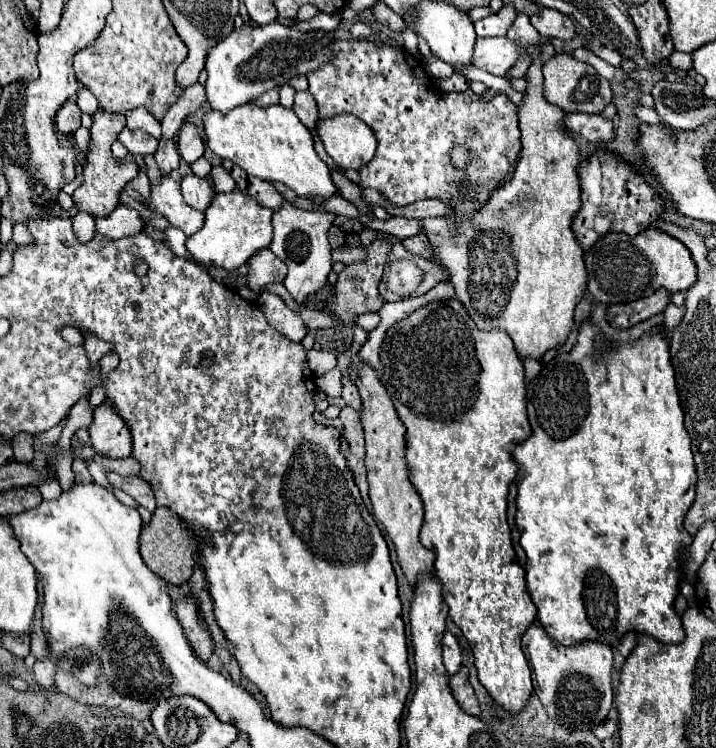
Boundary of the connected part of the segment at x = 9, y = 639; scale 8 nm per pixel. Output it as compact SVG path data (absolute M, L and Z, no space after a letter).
M5 633L1 639L1 645L11 653L25 658L30 653L30 636L17 638L12 634Z

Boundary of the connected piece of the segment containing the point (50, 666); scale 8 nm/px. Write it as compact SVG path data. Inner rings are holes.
M47 658L47 660L37 660L35 666L33 666L35 682L37 682L41 688L49 690L49 688L53 686L53 676L55 676L57 666L59 666L59 664L55 664L51 658Z

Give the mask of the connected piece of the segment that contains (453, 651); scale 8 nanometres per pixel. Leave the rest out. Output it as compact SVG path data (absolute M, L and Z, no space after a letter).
M445 632L445 638L443 638L443 664L449 674L455 674L461 666L461 650L457 646L455 636L449 632Z

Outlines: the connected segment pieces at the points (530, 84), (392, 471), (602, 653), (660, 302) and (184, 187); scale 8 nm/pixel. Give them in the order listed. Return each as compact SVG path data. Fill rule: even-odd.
M545 46L543 56L535 60L527 72L525 72L525 94L521 104L517 106L519 114L519 130L521 130L521 158L515 166L515 172L511 180L507 180L503 186L497 188L497 192L489 198L489 202L475 214L475 218L465 220L465 222L451 222L447 218L423 218L423 220L407 220L407 218L389 218L389 220L379 220L373 218L365 212L361 212L357 206L341 198L339 194L325 200L323 204L315 204L311 200L295 198L291 200L293 206L299 206L303 210L329 210L331 214L341 214L347 218L357 218L365 228L391 234L395 238L411 238L417 234L425 234L437 250L439 260L449 268L451 272L451 282L455 286L457 298L463 302L467 308L469 316L477 324L479 330L493 330L501 328L505 330L511 340L515 342L517 354L521 358L531 356L531 358L541 358L547 350L561 346L573 324L573 310L577 302L581 300L585 292L585 282L587 282L587 270L583 264L583 248L577 242L571 222L575 214L581 208L581 186L579 186L579 176L577 168L581 164L581 154L579 146L573 140L573 136L565 130L563 118L565 112L553 104L549 104L543 96L543 74L541 66L555 54L553 46Z
M357 354L351 356L351 370L355 370L355 386L363 402L363 408L359 410L359 418L365 432L365 450L367 450L365 466L367 466L369 498L373 504L373 512L375 518L385 526L389 538L393 540L399 564L409 584L413 586L419 572L433 572L435 554L419 542L419 530L423 524L423 502L407 476L405 426L397 418L395 406L387 396L377 372L371 366L367 366L367 362L361 360Z
M533 622L527 628L521 638L521 646L529 656L533 684L537 690L535 694L553 722L569 730L593 730L607 718L613 704L613 650L609 646L595 640L563 646L549 638L539 622Z
M657 290L647 298L639 298L627 304L615 304L607 308L607 320L611 322L611 326L615 328L631 328L643 320L649 320L661 312L665 312L669 300L669 292L667 290Z
M185 176L181 180L181 194L183 194L183 198L189 206L193 206L195 210L205 212L211 198L215 196L215 190L209 186L209 182L205 178Z

